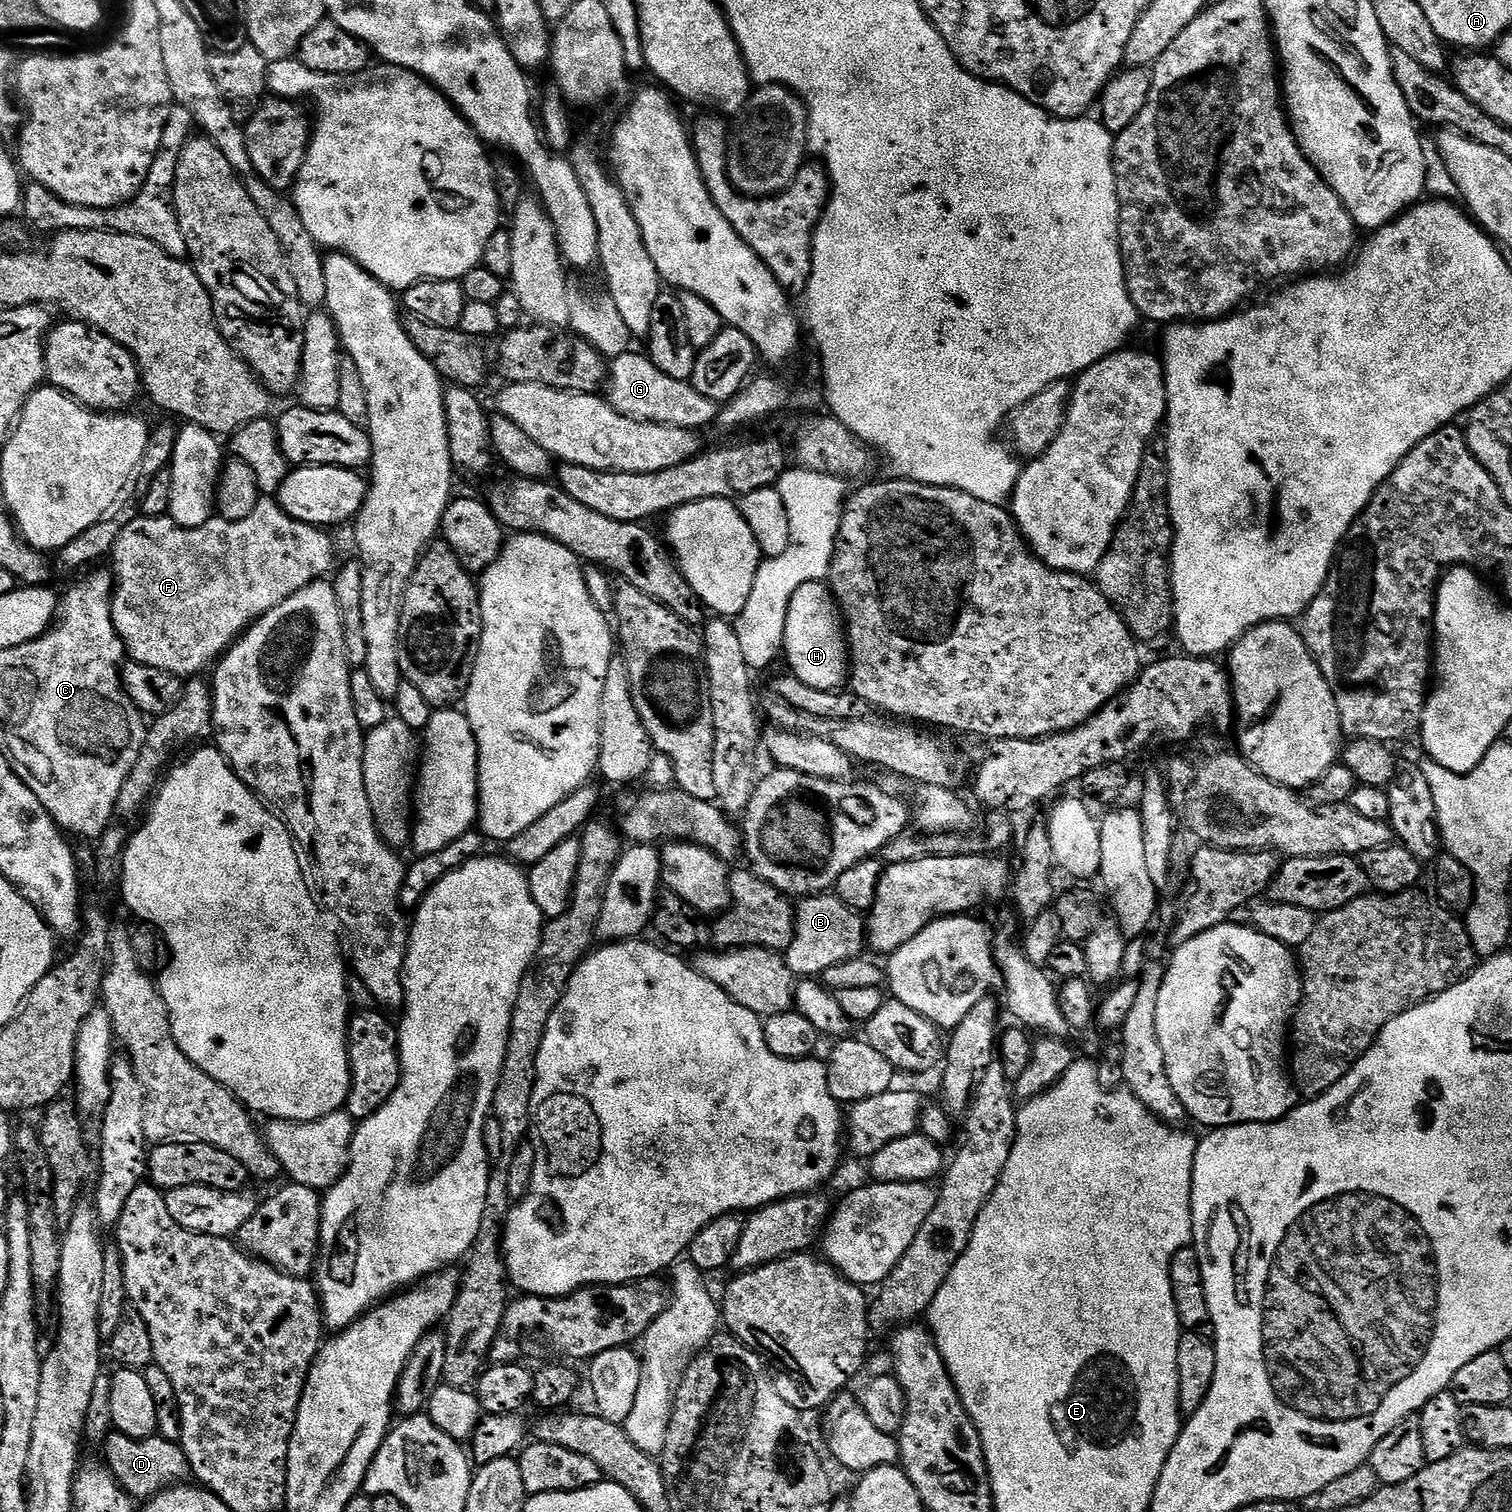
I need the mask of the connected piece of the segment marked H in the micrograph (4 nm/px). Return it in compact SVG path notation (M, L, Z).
M815 580L806 582L794 590L790 606L786 610L783 655L788 656L791 675L797 676L814 690L843 689L850 676L850 653L844 617L836 595L827 583Z

